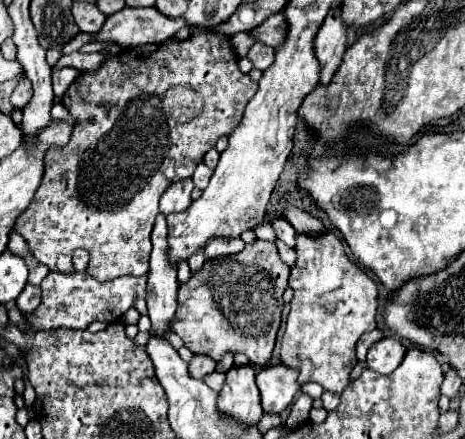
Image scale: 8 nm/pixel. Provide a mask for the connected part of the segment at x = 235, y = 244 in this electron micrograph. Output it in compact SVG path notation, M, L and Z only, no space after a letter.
M213 237L207 241L207 247L205 247L205 257L211 259L211 257L219 257L219 255L233 255L233 253L239 253L243 251L245 243L235 237L235 239L227 239L227 237Z

